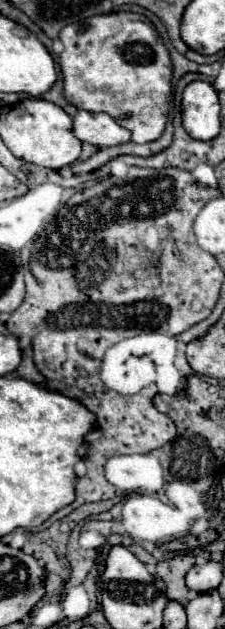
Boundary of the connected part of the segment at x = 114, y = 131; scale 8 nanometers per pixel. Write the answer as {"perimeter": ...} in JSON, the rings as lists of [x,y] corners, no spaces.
{"perimeter":[[[77,111],[77,115],[73,117],[73,133],[77,139],[87,141],[95,147],[121,145],[131,139],[131,133],[119,127],[113,117],[93,111]]]}

